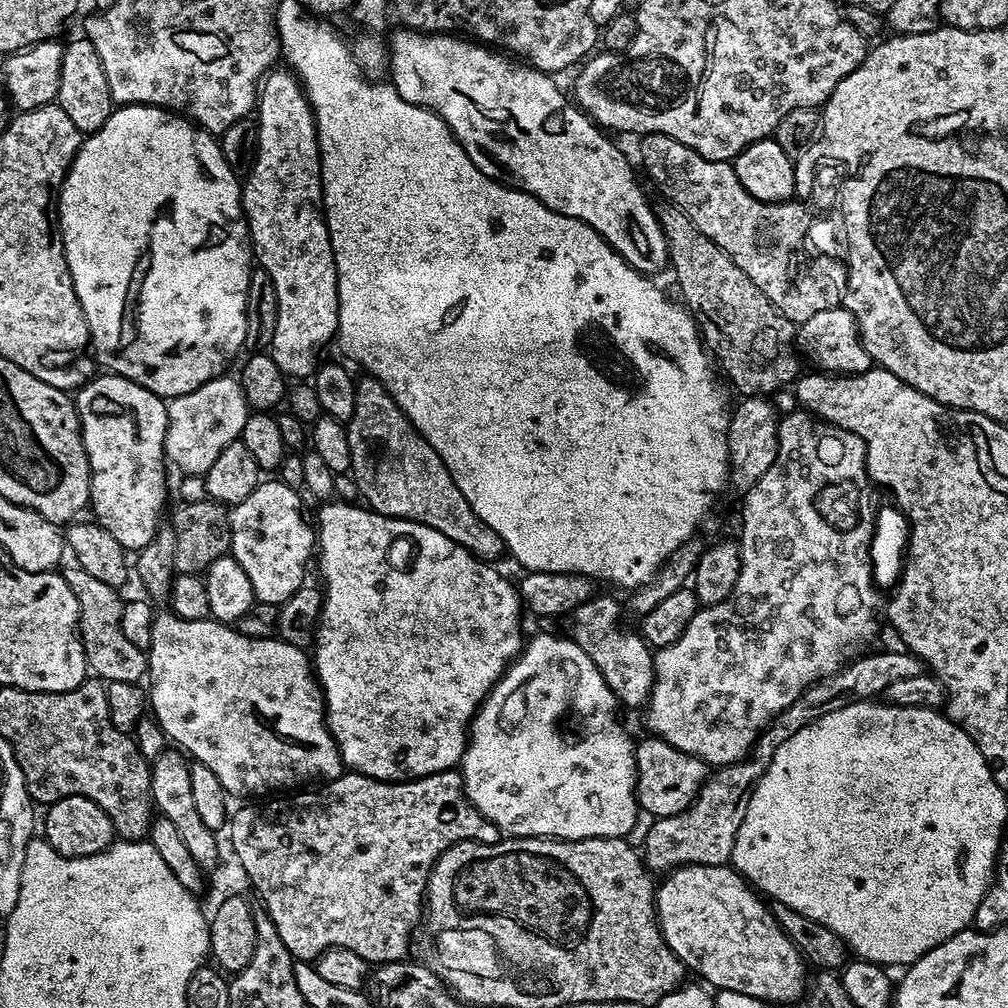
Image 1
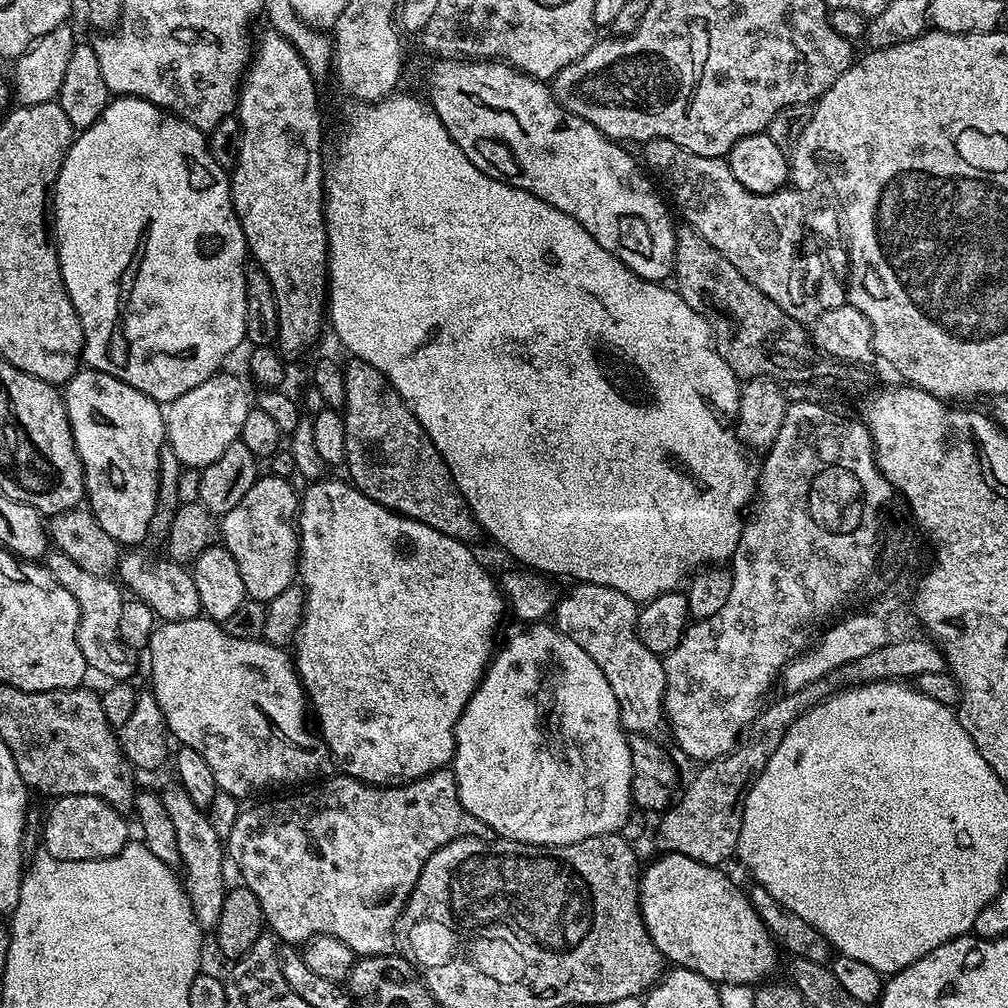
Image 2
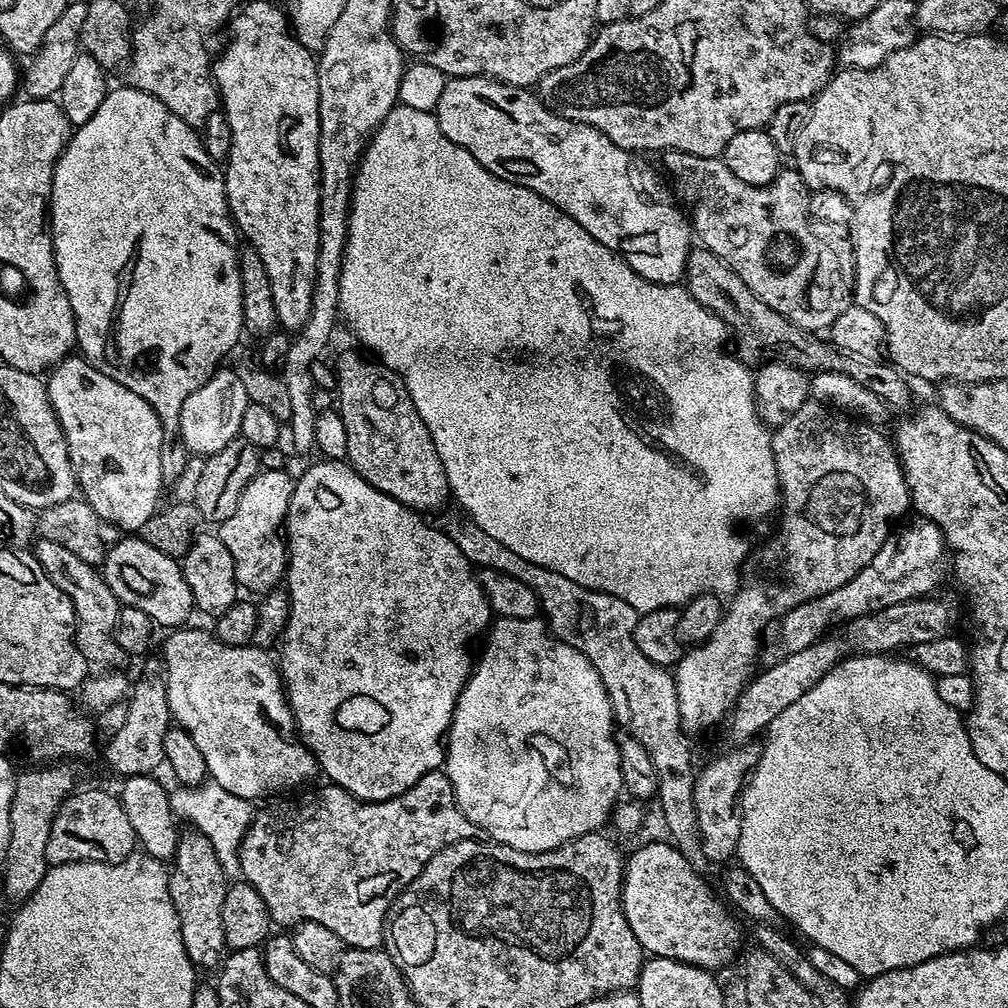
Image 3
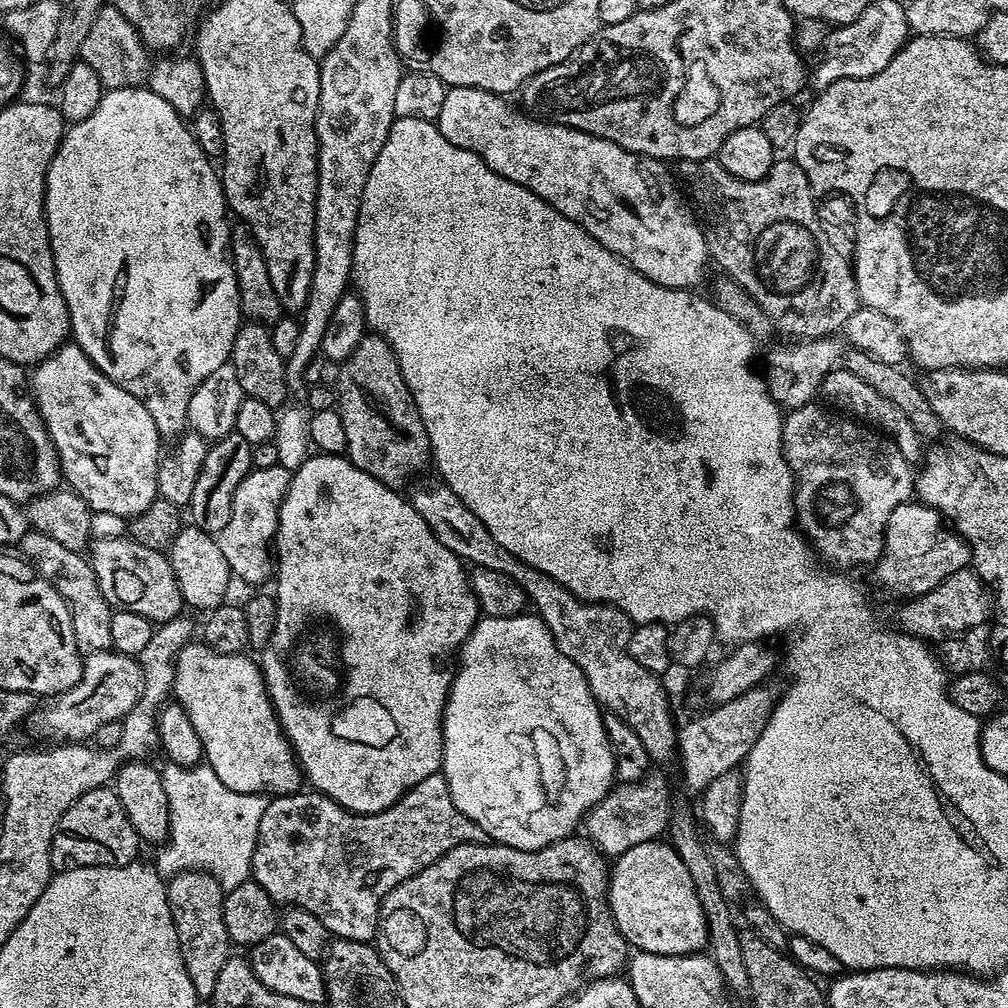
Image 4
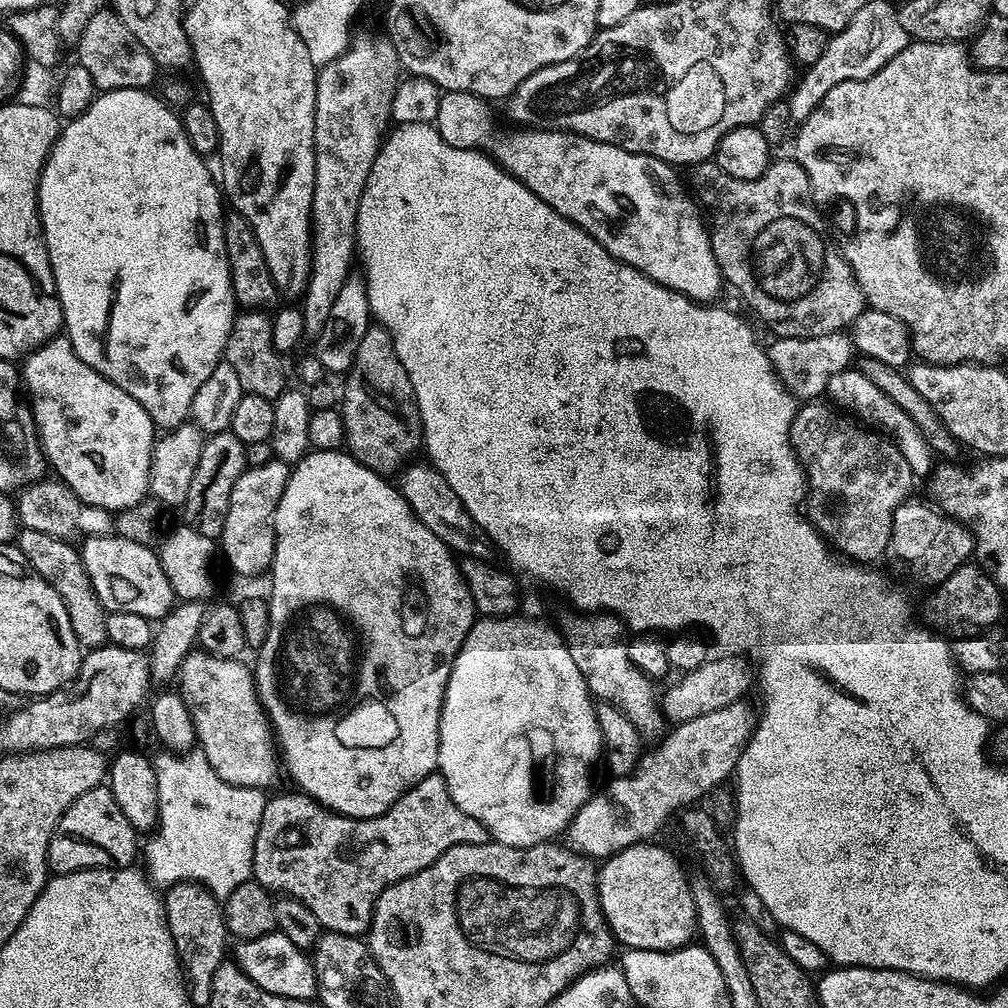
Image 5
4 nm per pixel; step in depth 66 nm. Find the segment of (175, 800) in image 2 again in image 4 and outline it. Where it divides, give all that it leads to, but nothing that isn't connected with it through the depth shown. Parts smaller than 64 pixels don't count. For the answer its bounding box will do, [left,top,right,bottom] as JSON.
[166,871,232,999]

